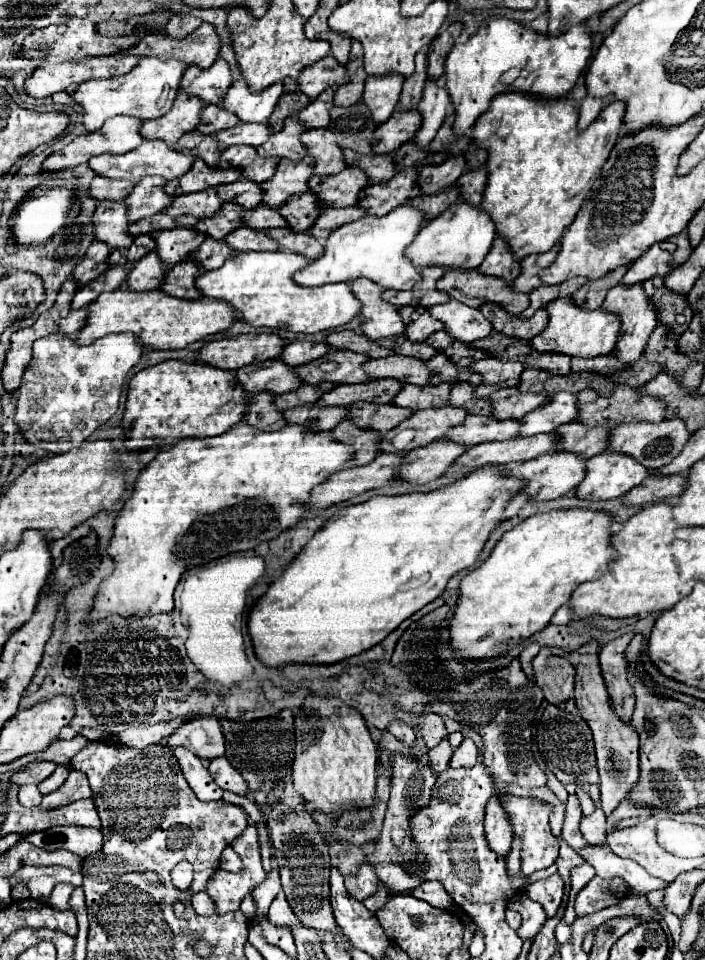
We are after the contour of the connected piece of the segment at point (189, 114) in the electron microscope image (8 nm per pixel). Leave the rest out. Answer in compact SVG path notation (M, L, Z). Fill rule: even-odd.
M180 92L172 110L160 118L144 122L140 126L140 134L146 140L164 140L168 142L168 146L172 146L180 140L180 136L192 132L194 126L198 126L202 106L204 102L200 98Z

